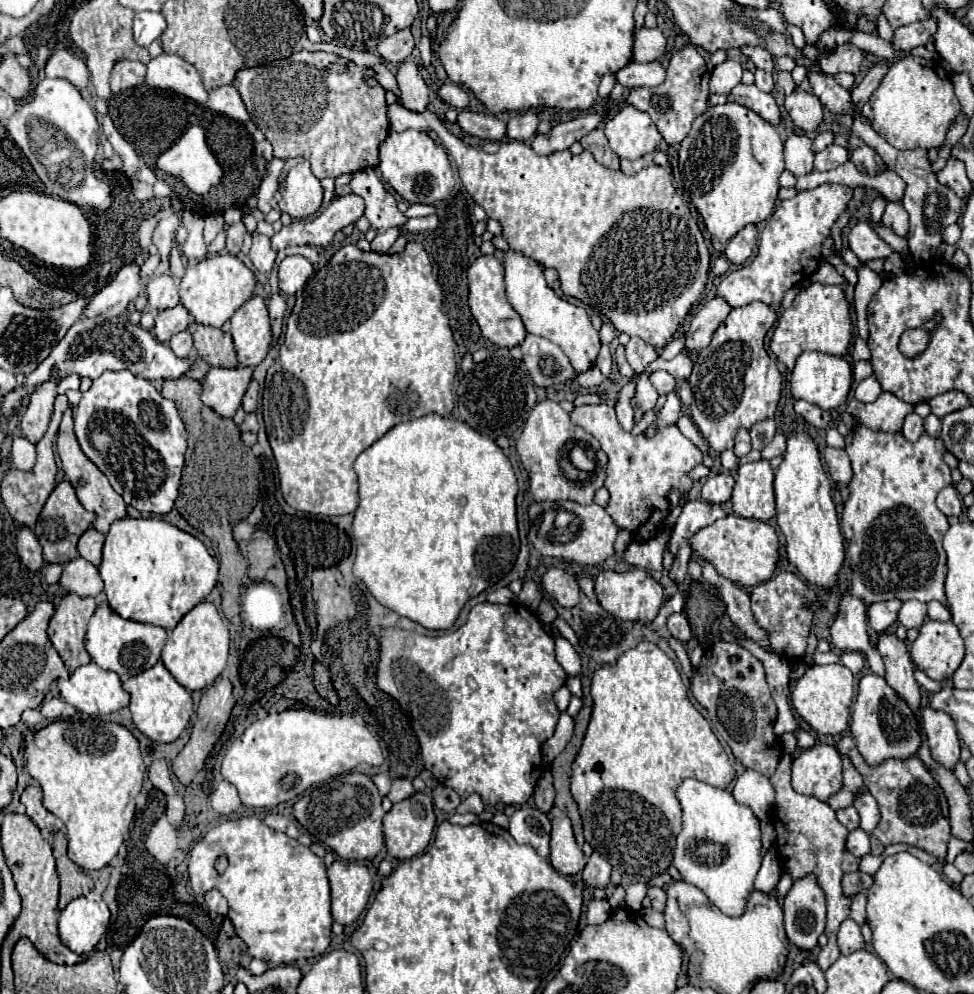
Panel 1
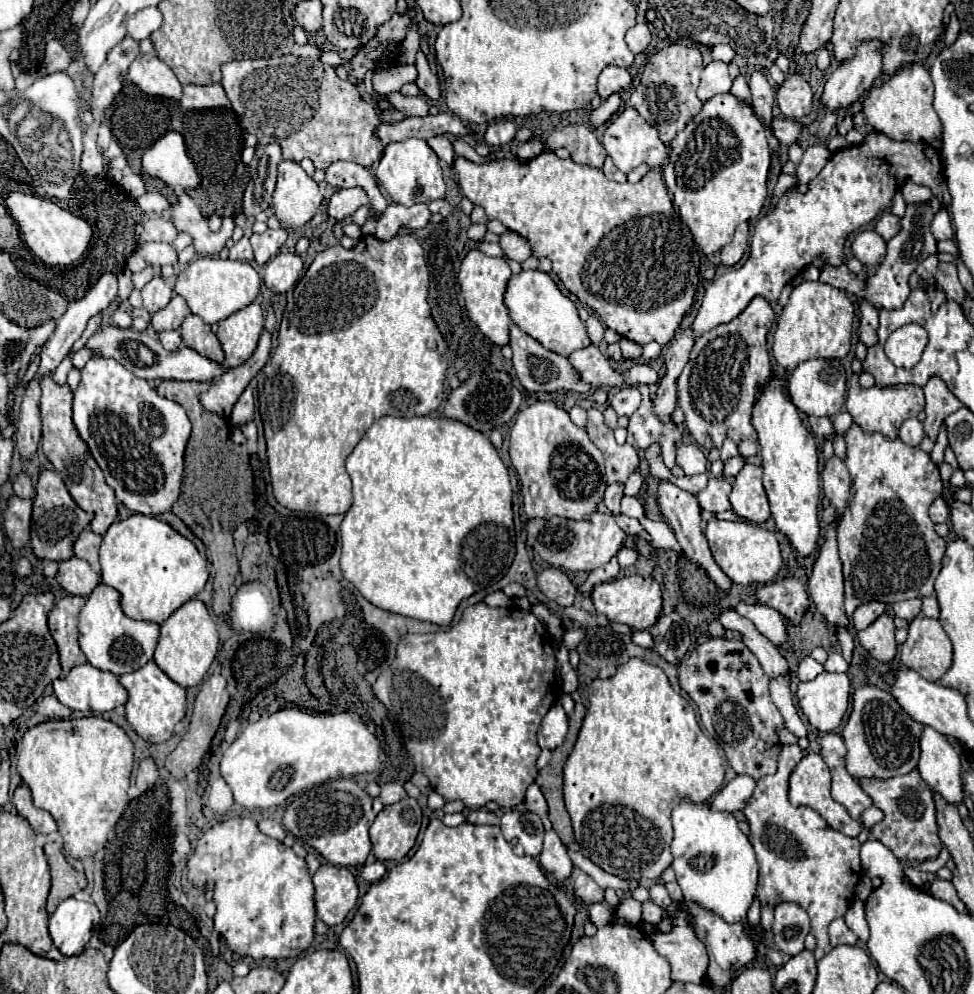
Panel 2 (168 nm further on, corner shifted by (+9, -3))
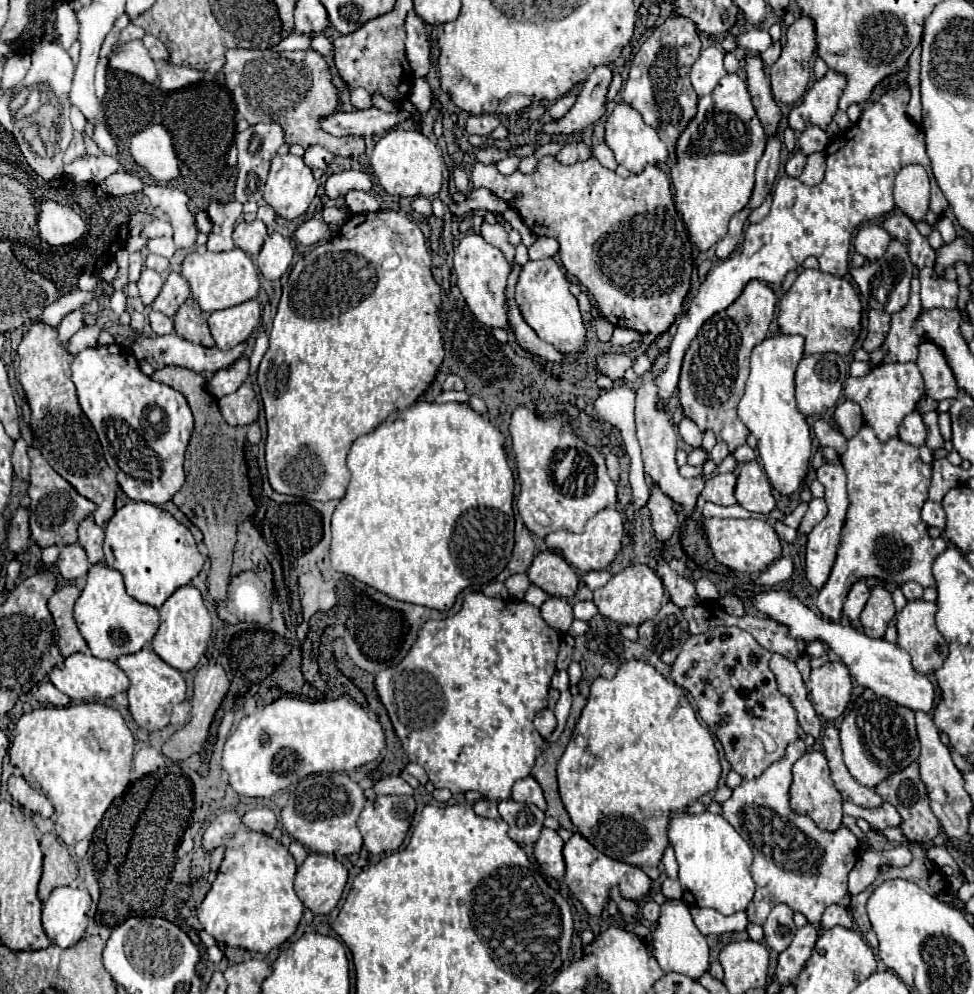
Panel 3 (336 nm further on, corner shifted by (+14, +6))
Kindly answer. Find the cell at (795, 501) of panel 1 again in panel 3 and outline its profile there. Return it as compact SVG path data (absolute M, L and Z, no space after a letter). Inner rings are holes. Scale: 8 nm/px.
M784 334L768 336L762 344L758 344L752 350L746 392L738 404L740 420L758 440L758 452L764 464L764 472L774 492L782 498L790 498L802 488L812 458L810 428L794 400L794 372L804 356L802 346L802 336Z

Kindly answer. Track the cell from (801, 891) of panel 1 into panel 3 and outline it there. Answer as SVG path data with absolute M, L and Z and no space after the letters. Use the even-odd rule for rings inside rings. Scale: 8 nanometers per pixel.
M786 904L774 906L774 910L770 912L770 916L764 922L764 938L768 946L776 952L782 952L790 946L794 934L796 934L794 910L790 910L790 906Z

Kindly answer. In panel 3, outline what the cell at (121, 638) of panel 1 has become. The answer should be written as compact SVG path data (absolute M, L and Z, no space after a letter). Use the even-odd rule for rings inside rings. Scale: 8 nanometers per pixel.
M94 564L88 570L86 586L74 606L74 618L90 652L96 658L112 662L116 662L124 654L136 654L138 650L142 650L146 644L150 644L160 626L158 610L128 596L124 590L122 574L106 568L104 564Z

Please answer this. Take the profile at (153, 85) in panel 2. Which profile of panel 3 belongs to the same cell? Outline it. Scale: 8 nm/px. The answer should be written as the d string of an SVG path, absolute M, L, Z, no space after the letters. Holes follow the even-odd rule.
M132 40L132 42L124 44L122 48L118 48L110 56L108 66L114 70L124 70L124 72L136 74L138 78L146 80L148 84L158 80L158 64L150 58L142 40Z

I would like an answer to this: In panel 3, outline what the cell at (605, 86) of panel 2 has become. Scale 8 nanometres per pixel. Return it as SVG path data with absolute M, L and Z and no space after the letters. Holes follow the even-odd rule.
M598 66L592 76L584 82L576 104L570 112L560 118L558 122L546 124L540 132L544 134L572 134L582 132L586 126L594 124L598 118L604 116L604 92L612 80L612 70L608 66Z

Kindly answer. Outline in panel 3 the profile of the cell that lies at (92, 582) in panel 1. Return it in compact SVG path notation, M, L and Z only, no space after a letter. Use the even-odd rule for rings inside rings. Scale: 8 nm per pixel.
M70 544L64 546L60 552L60 558L56 562L60 574L64 580L76 580L82 578L90 570L90 562L86 558L86 552L82 550L80 544Z

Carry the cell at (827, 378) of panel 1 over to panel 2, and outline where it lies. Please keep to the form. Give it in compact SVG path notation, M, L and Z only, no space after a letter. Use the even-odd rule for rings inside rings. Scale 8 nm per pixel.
M813 359L801 363L791 375L789 375L789 395L795 407L813 417L831 417L841 411L845 403L845 393L847 393L847 383L845 383L845 369L841 361L837 359Z

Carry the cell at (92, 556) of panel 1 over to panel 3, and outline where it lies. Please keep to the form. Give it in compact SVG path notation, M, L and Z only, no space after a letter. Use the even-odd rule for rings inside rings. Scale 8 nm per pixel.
M92 516L80 522L78 528L78 544L86 550L90 564L98 564L102 560L102 542L104 542L104 530L94 522Z

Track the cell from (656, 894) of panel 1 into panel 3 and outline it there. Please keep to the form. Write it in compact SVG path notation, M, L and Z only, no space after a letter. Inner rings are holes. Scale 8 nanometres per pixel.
M648 900L644 906L642 906L642 916L648 920L648 922L656 922L658 920L658 916L660 916L660 906L656 904L656 902L652 902L652 900Z

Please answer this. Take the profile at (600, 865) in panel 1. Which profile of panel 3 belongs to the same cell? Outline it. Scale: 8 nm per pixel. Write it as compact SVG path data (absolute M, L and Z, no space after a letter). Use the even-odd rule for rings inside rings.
M574 834L564 844L564 862L566 862L564 880L570 888L570 892L584 904L588 914L600 914L602 912L602 908L608 900L610 886L614 886L614 884L618 884L622 896L630 898L630 900L642 900L650 892L650 878L642 870L604 856L592 844L588 844L580 834Z

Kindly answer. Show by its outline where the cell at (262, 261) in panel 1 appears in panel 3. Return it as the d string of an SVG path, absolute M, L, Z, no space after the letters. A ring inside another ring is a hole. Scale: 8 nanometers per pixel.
M222 230L220 234L210 234L210 240L208 240L206 248L208 248L210 252L224 252L224 250L232 250L232 248L234 248L232 232L230 232L230 230Z

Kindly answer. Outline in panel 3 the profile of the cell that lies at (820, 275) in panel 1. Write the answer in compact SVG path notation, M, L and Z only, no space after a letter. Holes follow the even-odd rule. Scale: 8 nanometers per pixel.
M892 238L892 242L888 244L886 254L882 258L878 258L876 262L866 262L860 268L850 266L850 276L858 284L858 290L860 290L862 298L868 302L870 308L892 314L892 312L902 310L902 306L908 302L912 270L914 270L914 266L910 262L908 246L904 242L900 242L898 238Z

